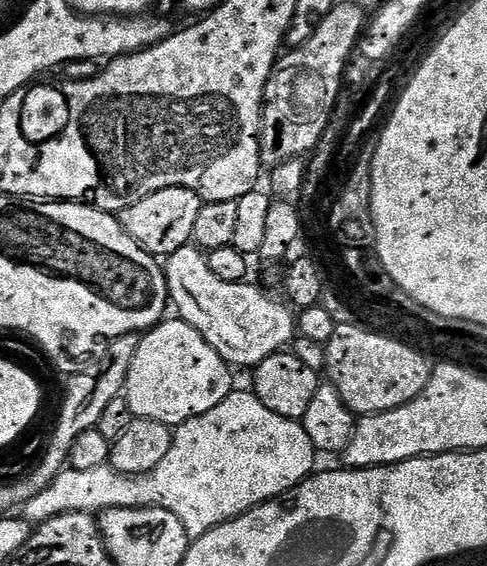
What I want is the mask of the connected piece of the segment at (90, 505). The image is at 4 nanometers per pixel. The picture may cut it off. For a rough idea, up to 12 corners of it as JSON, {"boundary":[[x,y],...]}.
{"boundary":[[252,389],[146,474],[64,469],[24,522],[163,508],[191,540],[286,494],[319,451]]}

